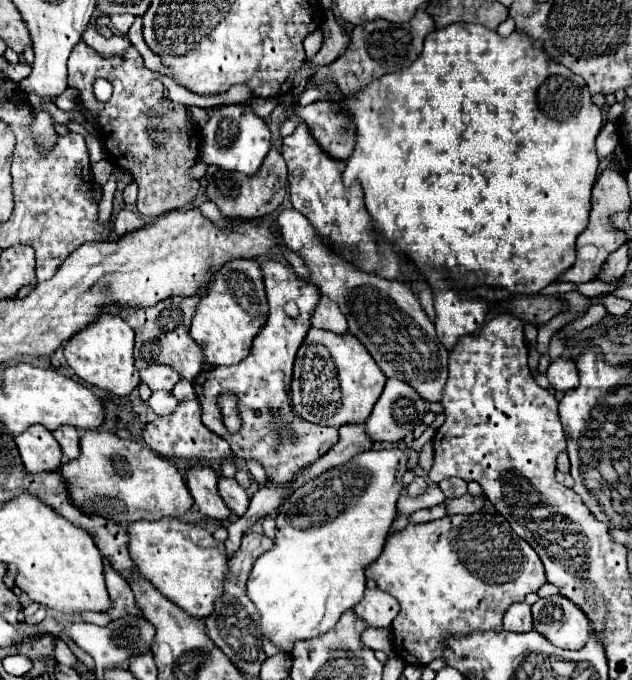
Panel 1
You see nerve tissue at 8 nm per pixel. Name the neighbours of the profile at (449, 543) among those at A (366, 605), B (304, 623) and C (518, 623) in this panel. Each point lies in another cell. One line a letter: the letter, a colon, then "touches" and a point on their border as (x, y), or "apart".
A: touches (397, 602)
B: touches (377, 558)
C: touches (506, 610)

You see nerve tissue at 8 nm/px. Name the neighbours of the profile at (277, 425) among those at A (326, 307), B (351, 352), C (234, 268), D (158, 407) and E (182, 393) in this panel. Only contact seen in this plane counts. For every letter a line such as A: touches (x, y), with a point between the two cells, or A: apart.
A: touches (313, 311)
B: touches (290, 391)
C: touches (261, 329)
D: apart
E: touches (194, 390)

